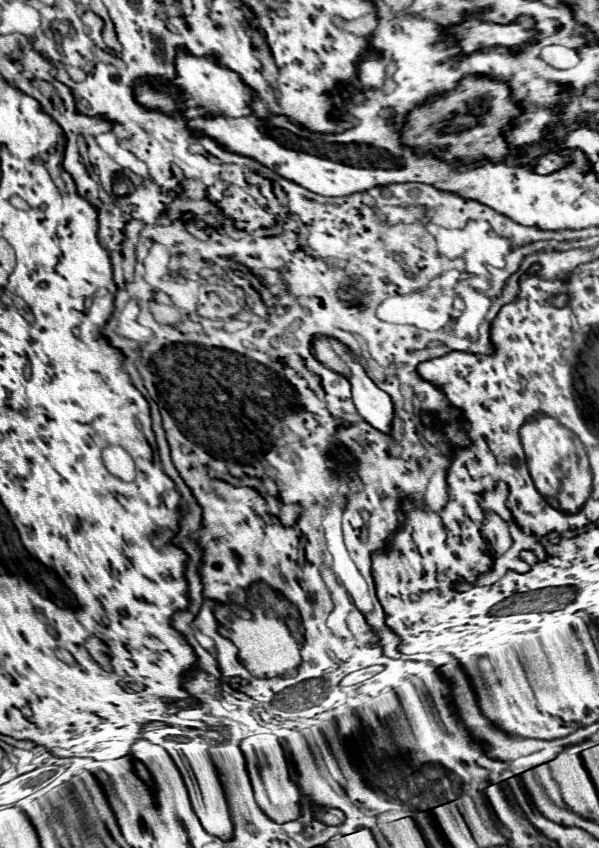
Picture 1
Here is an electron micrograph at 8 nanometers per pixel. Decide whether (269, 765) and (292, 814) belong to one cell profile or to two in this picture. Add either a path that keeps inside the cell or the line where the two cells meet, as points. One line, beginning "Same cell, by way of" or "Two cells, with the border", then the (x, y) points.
Same cell, by way of (275, 790)

